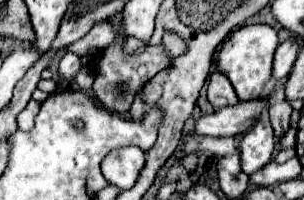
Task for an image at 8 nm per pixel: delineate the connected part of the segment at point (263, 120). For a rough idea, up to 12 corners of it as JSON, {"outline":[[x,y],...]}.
{"outline":[[266,115],[240,141],[242,171],[272,161],[276,141]]}

